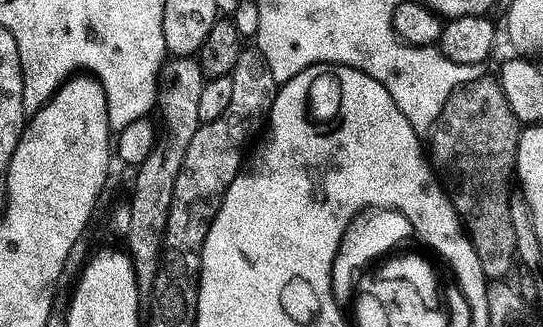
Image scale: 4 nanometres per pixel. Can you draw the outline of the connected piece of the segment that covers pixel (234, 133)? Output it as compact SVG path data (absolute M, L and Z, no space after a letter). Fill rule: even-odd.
M241 51L238 66L232 71L231 78L234 82L234 99L230 102L230 110L226 110L218 122L201 124L184 160L185 168L190 164L208 164L208 168L200 168L200 172L196 172L196 188L204 188L204 196L212 196L212 192L220 192L220 188L231 187L242 174L245 167L244 151L252 135L263 124L265 127L272 115L272 103L276 101L278 81L259 51Z

